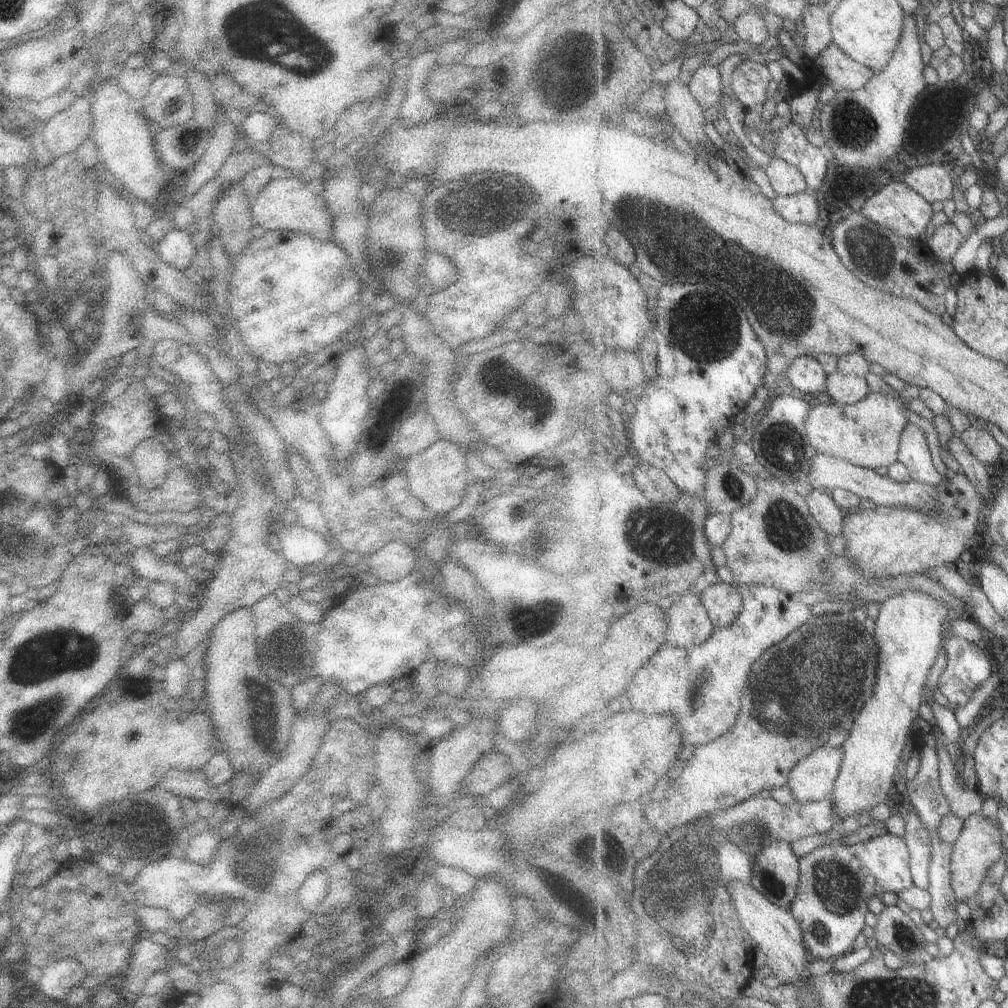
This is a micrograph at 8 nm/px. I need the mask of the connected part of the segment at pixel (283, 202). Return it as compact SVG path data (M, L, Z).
M278 172L251 206L253 222L266 231L292 231L322 242L334 241L335 220L327 200L319 190L300 177Z

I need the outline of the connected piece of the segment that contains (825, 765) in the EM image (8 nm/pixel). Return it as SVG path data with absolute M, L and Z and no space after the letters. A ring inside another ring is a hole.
M827 745L820 747L818 751L813 752L791 772L789 786L792 790L794 798L803 803L811 803L822 800L825 796L832 794L836 787L836 782L839 780L841 769L844 765L844 749L834 748Z

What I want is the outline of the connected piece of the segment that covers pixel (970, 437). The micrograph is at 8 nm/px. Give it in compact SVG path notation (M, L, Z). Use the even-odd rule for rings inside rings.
M976 423L961 436L966 446L970 448L970 452L976 454L986 465L991 465L995 460L998 461L1004 452L1002 444L994 438L992 432Z

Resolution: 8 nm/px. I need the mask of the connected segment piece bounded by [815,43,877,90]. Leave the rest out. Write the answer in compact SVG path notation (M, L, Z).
M834 43L819 54L815 62L820 74L826 76L837 90L860 90L877 74L872 68L852 60Z

